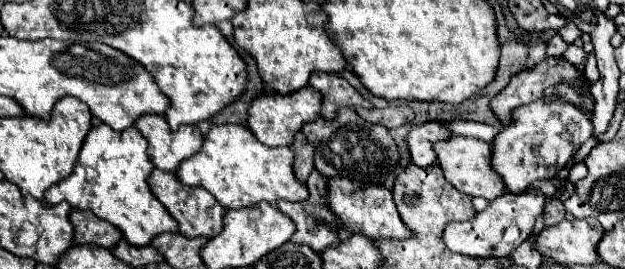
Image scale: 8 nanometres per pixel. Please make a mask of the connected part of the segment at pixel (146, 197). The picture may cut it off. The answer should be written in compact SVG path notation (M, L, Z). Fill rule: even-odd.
M103 123L89 131L79 153L79 165L71 177L49 187L45 191L45 201L51 205L67 201L73 209L89 209L99 219L113 223L131 245L145 247L153 241L155 235L179 231L175 219L147 185L153 169L155 167L147 155L147 141L137 127L113 131Z

